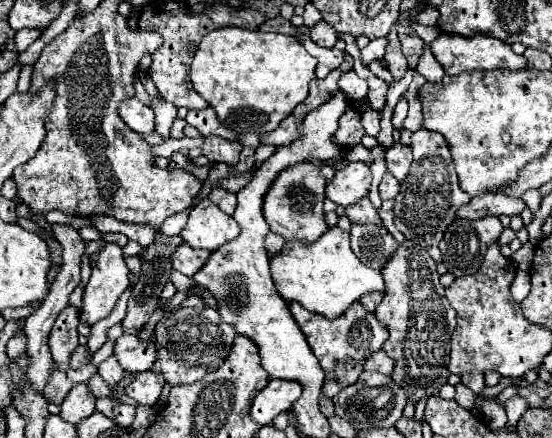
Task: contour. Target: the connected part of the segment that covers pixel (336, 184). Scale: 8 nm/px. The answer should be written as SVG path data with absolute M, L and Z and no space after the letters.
M349 163L345 169L337 171L327 183L325 195L337 205L353 205L369 195L371 169L365 163Z

